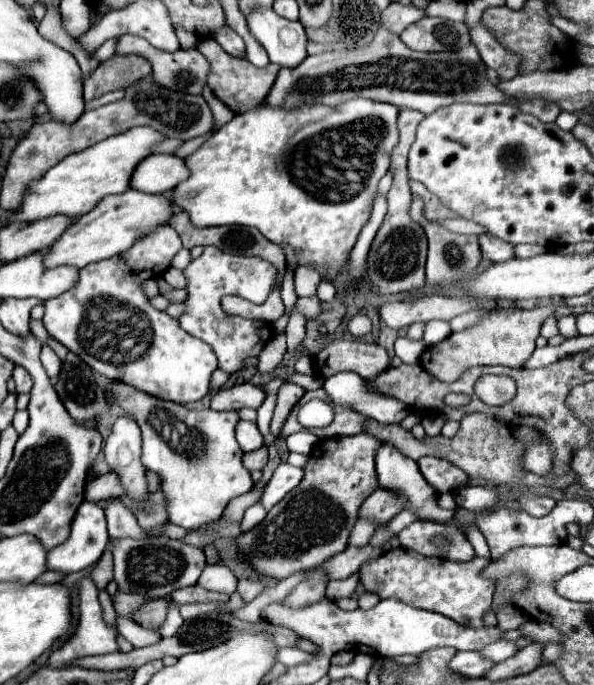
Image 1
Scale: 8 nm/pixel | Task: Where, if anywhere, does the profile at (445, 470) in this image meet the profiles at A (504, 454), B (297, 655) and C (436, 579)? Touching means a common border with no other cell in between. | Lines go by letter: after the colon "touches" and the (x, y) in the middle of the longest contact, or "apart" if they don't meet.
A: touches (448, 460)
B: apart
C: apart

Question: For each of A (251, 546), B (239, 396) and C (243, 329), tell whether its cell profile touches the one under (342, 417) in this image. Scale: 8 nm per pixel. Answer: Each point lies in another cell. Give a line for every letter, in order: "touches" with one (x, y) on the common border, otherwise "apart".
A: touches (341, 435)
B: apart
C: apart

